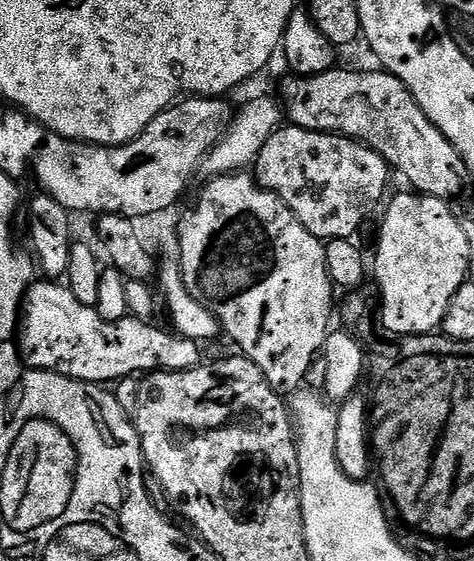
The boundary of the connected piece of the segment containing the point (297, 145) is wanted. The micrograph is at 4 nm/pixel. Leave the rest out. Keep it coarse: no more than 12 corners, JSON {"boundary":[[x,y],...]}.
{"boundary":[[283,125],[253,164],[318,239],[354,240],[389,168],[330,131]]}

